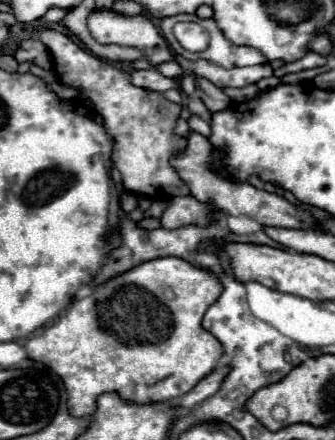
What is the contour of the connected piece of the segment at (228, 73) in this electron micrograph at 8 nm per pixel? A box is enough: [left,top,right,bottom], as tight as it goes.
[193,61,273,89]

